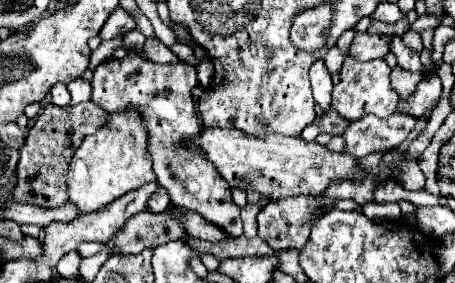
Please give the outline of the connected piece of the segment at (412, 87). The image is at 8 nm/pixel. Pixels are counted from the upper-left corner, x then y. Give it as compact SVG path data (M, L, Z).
M395 66L391 72L391 86L399 94L399 98L405 100L411 94L415 94L417 84L423 80L425 74L427 74L427 68L421 68L421 72L405 72L399 66Z

